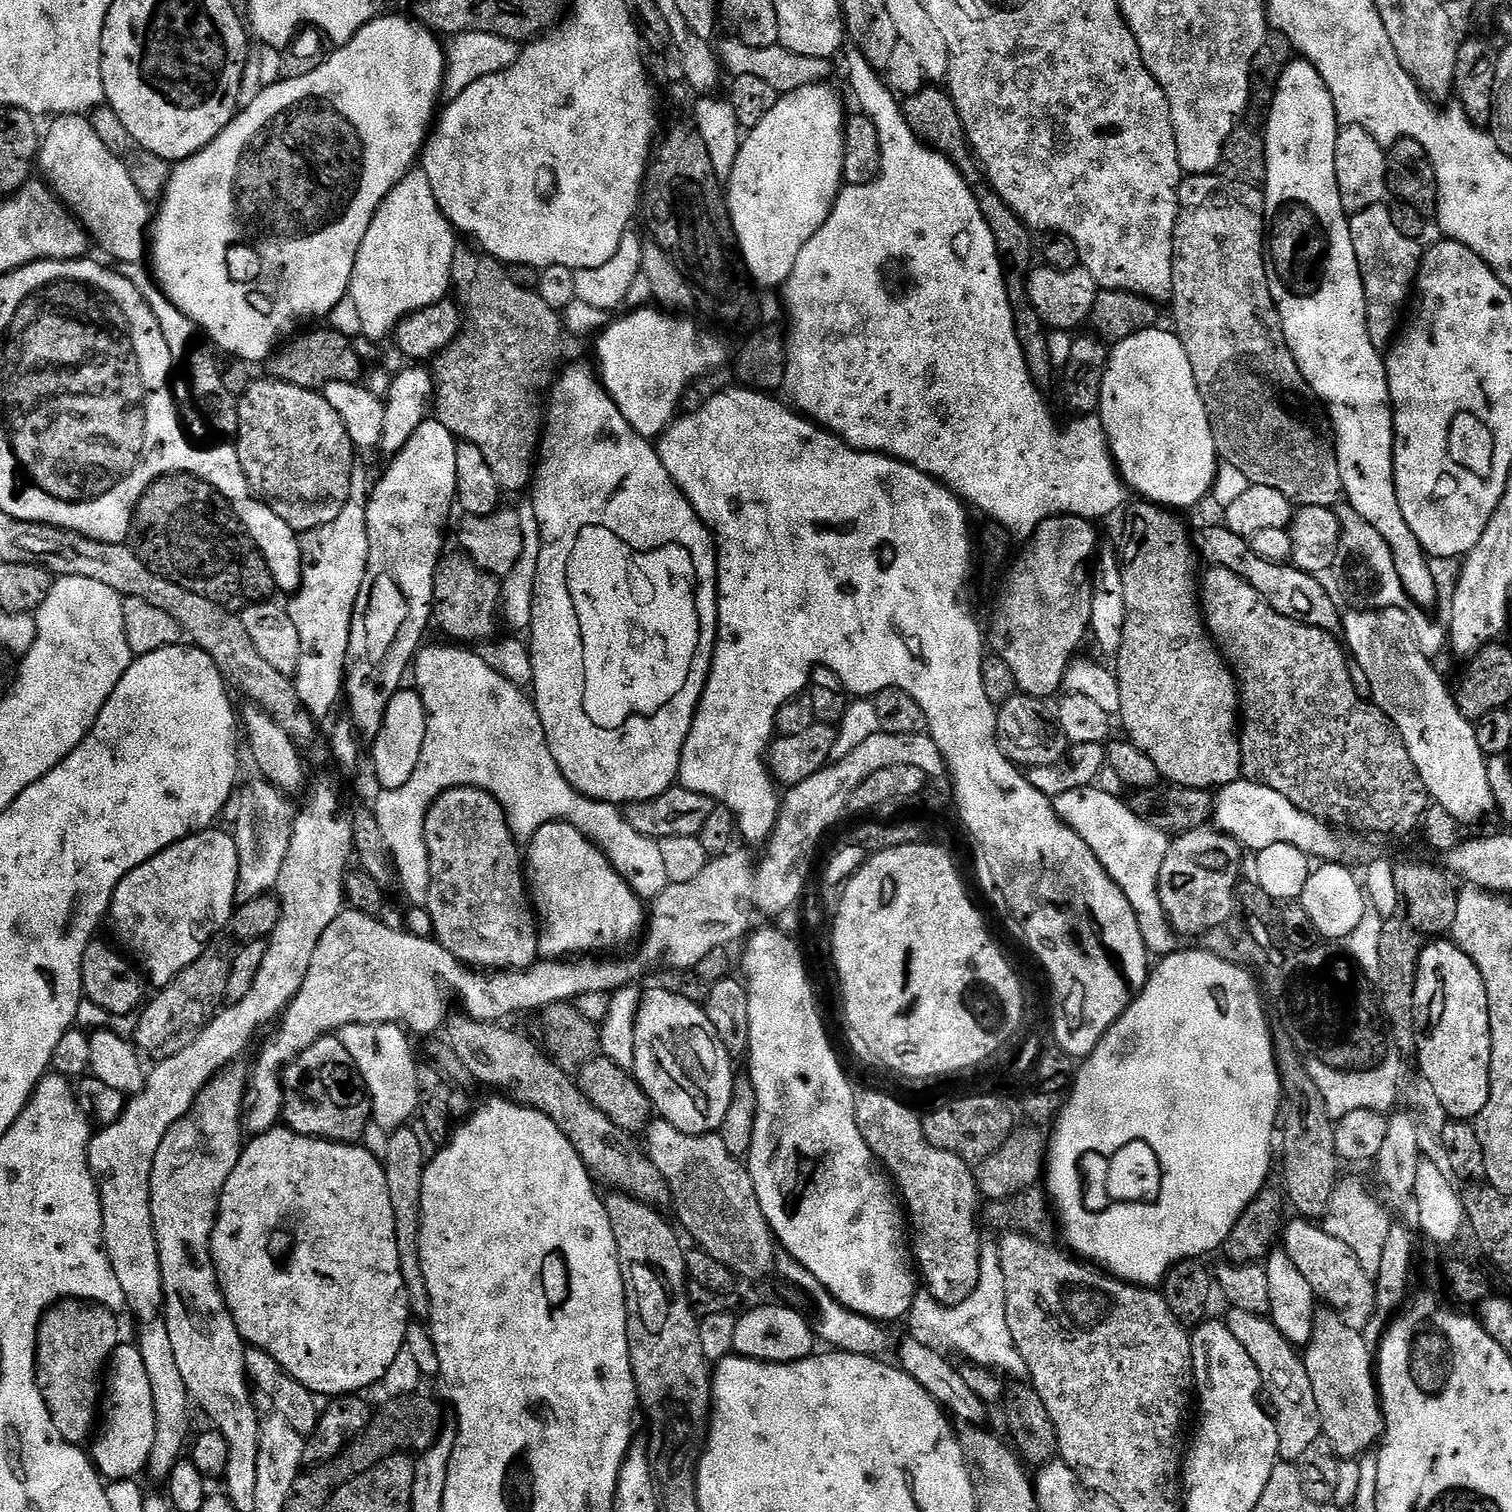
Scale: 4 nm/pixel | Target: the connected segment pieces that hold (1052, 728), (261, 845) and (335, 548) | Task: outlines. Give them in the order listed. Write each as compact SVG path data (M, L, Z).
M1017 694L999 705L996 714L996 741L1006 758L1021 769L1041 768L1064 759L1070 745L1053 709L1033 696Z
M256 778L253 784L240 788L243 799L243 813L234 825L234 835L238 846L238 886L237 905L254 902L254 898L267 896L282 874L282 862L286 862L286 850L290 850L292 823L296 821L297 805L292 805L293 797L285 794L263 778Z
M363 463L352 467L350 498L342 506L342 514L326 526L300 536L302 550L302 582L300 588L287 601L290 618L298 630L300 657L296 667L294 683L302 706L312 719L323 722L336 703L341 703L344 691L344 667L348 661L350 646L350 622L354 606L358 602L358 590L366 578L366 566L370 554L370 538L366 530L366 510L370 495L370 480Z

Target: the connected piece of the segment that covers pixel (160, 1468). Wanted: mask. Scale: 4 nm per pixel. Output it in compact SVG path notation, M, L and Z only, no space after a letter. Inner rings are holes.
M153 1319L143 1327L140 1340L138 1339L138 1347L142 1354L142 1362L146 1362L146 1374L150 1374L150 1394L154 1394L156 1415L154 1450L150 1450L146 1472L154 1479L164 1482L167 1481L177 1462L185 1455L186 1445L190 1440L188 1431L192 1428L193 1409L190 1407L186 1382L182 1382L182 1373L178 1370L177 1360L174 1359L174 1346L170 1346L170 1334L166 1330L163 1319Z

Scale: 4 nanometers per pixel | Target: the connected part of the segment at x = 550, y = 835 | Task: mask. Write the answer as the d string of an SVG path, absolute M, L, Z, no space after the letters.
M557 822L542 826L542 830L538 830L538 834L534 834L534 838L527 841L526 844L526 883L530 893L530 899L535 907L538 917L538 931L540 934L540 956L558 960L561 958L580 958L585 954L608 954L611 948L620 948L623 944L628 944L632 939L641 935L642 929L646 924L646 904L637 896L634 889L622 878L622 874L618 874L618 870L614 870L614 866L610 866L610 862L606 858L606 854L602 854L602 850L598 850L594 845L576 829L573 824L565 824Z

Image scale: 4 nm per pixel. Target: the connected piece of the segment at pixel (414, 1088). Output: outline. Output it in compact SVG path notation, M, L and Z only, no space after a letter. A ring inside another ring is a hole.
M351 1024L342 1026L338 1033L342 1046L354 1058L358 1070L362 1074L369 1097L372 1102L372 1112L408 1112L412 1117L420 1108L420 1083L418 1074L420 1068L416 1064L416 1056L412 1053L409 1033L399 1024Z

